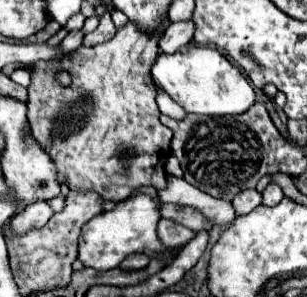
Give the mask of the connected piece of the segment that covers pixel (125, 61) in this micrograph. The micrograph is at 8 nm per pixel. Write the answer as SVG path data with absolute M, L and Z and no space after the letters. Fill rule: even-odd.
M134 23L122 27L112 41L96 47L82 47L70 53L66 61L38 61L32 65L32 83L28 87L30 103L28 117L38 143L50 153L58 167L58 181L68 181L70 189L96 191L102 199L122 201L134 189L152 185L156 189L166 187L166 159L170 155L172 131L160 123L156 89L150 79L150 65L158 57L158 45L154 37L140 33ZM66 69L72 75L72 85L62 87L56 83L54 73Z

